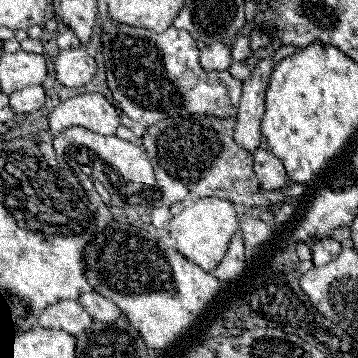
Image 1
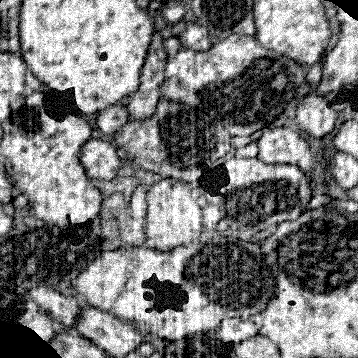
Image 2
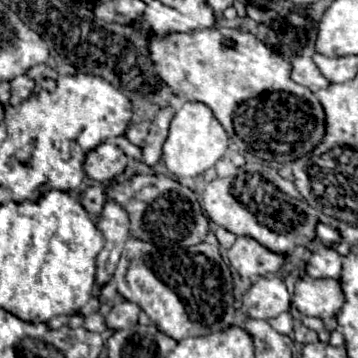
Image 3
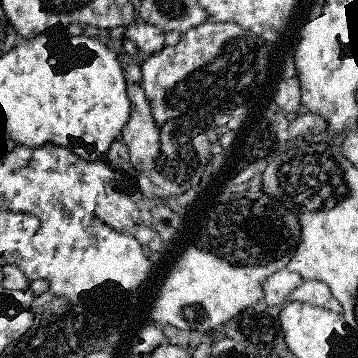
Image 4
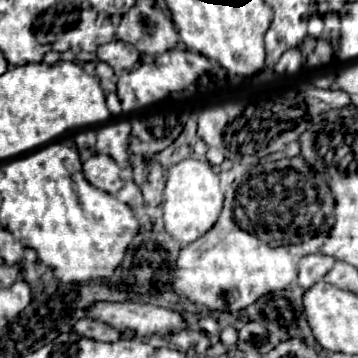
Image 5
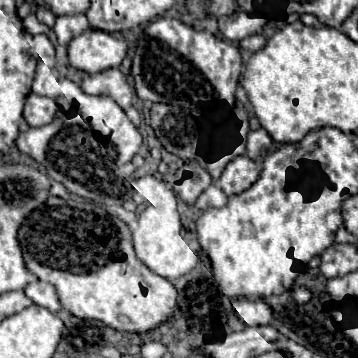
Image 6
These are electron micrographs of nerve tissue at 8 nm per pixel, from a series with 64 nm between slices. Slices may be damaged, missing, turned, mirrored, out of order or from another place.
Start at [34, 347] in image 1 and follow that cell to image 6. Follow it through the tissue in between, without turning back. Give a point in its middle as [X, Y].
[25, 341]

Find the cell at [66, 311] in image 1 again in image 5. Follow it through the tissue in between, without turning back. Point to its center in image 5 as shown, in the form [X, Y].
[347, 278]

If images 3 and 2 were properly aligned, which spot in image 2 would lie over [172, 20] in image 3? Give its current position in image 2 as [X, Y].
[97, 316]

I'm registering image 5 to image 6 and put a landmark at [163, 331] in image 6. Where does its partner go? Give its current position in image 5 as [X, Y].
[198, 302]

